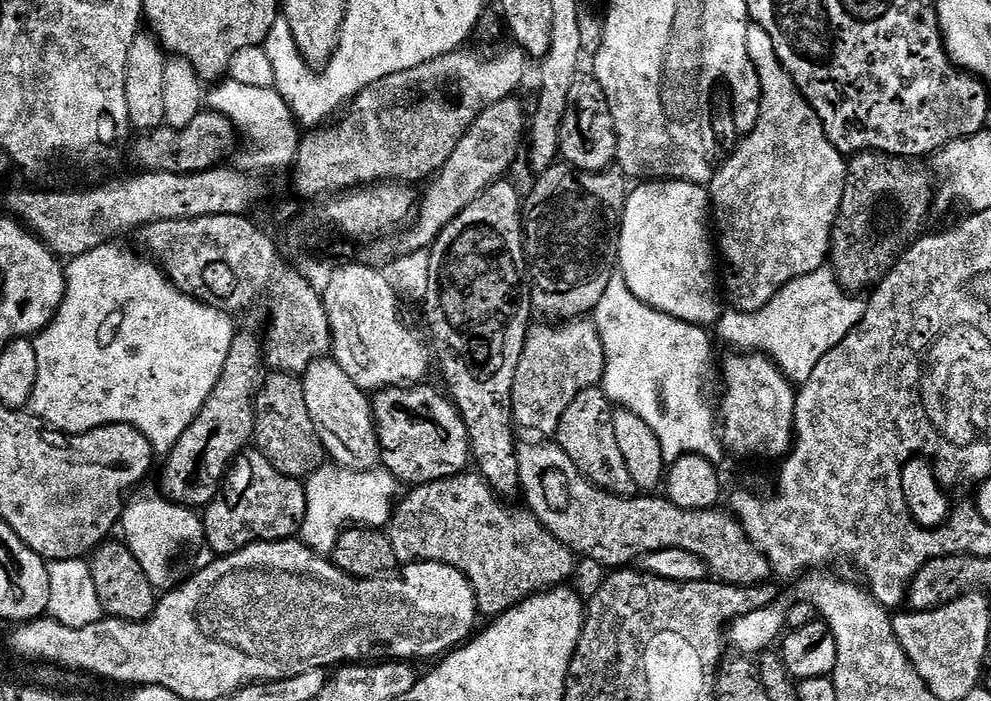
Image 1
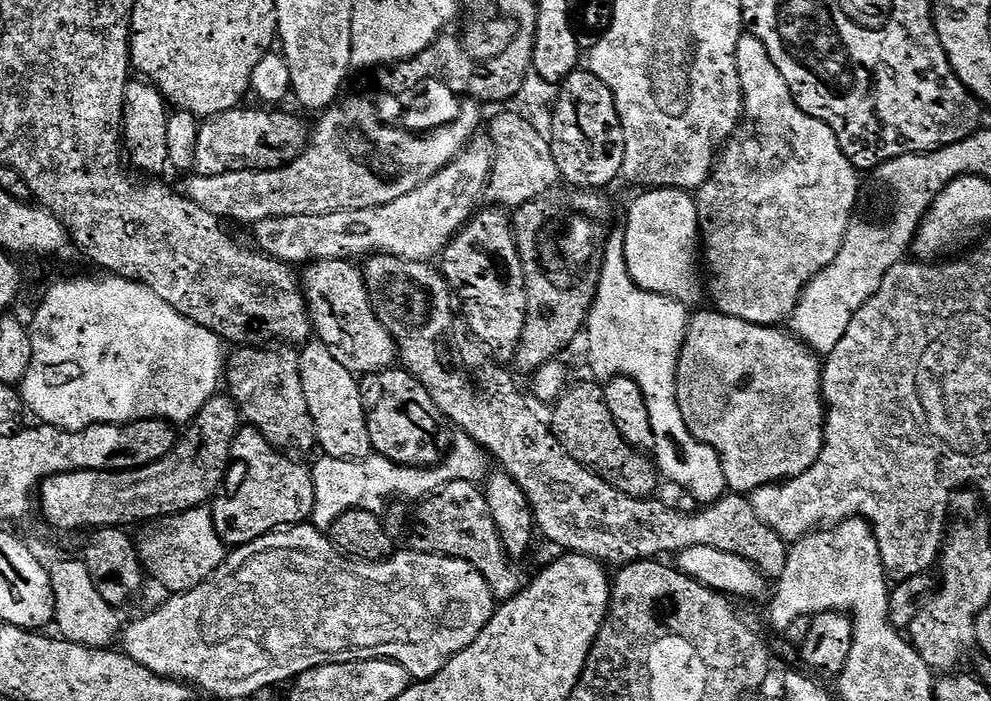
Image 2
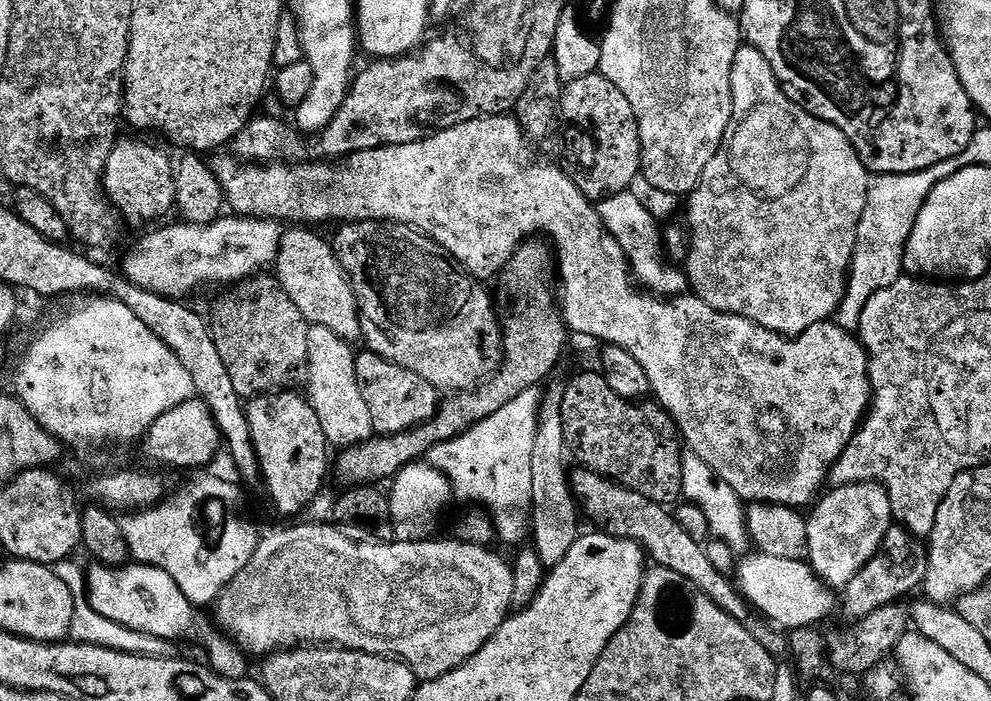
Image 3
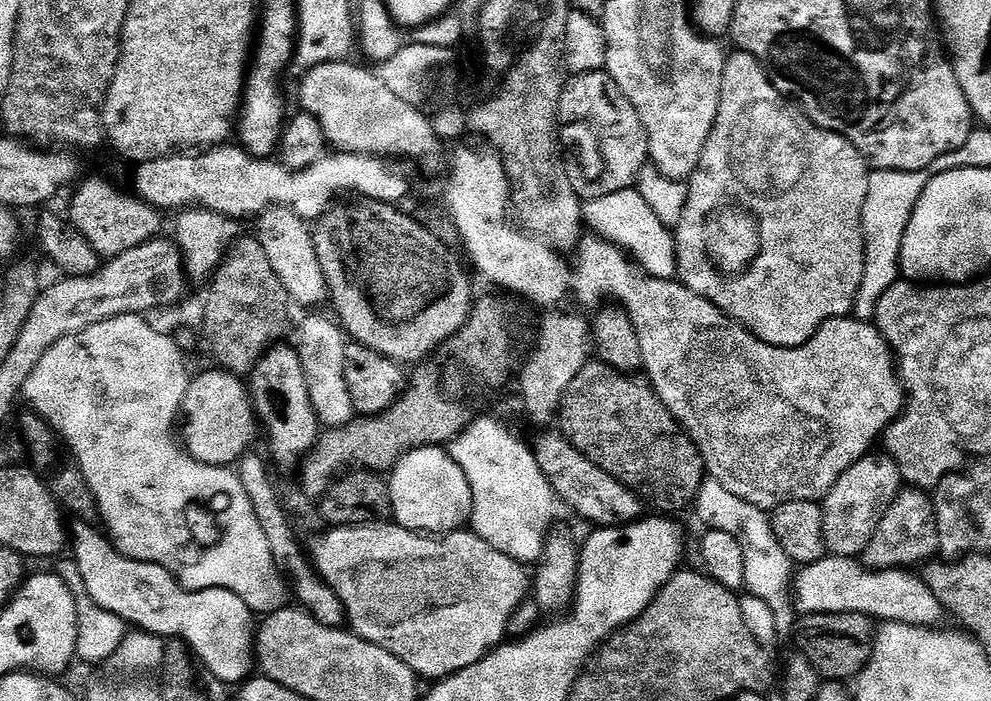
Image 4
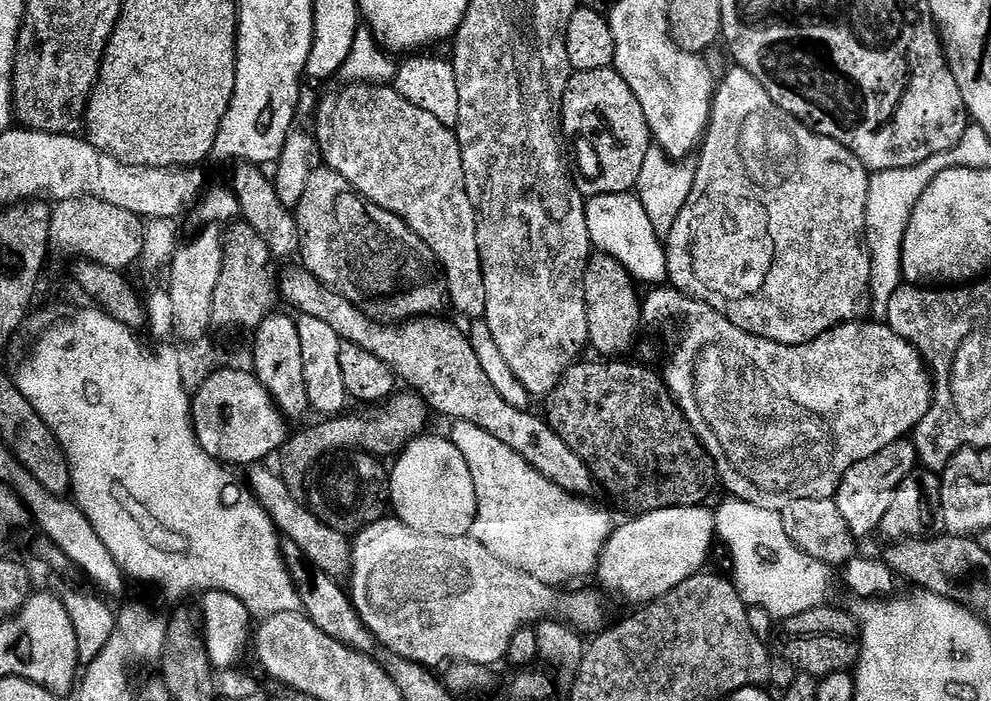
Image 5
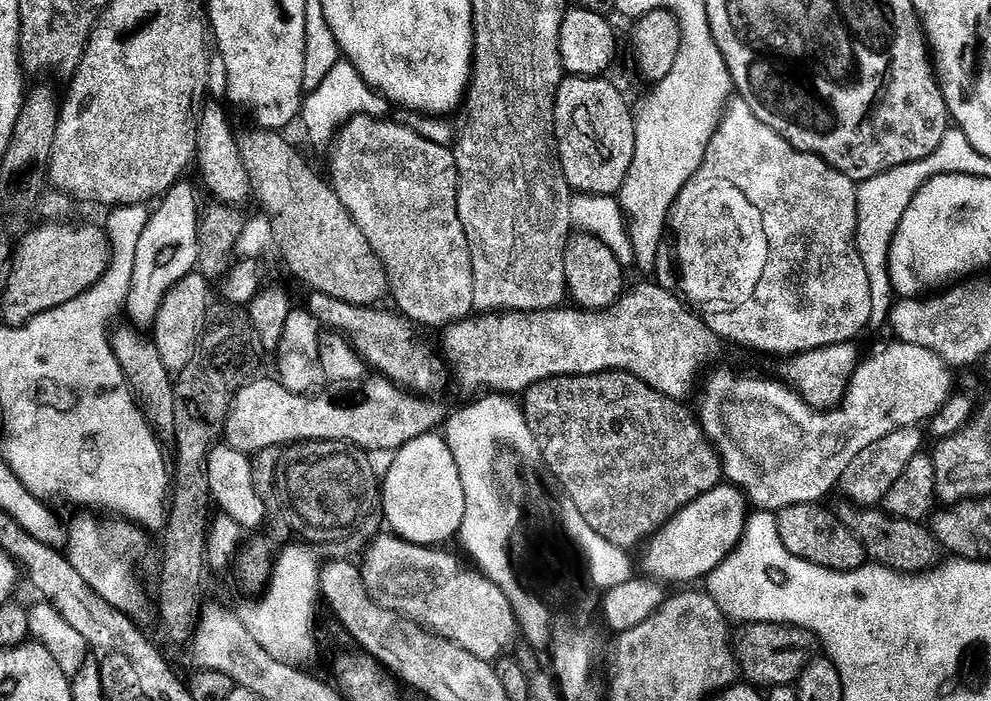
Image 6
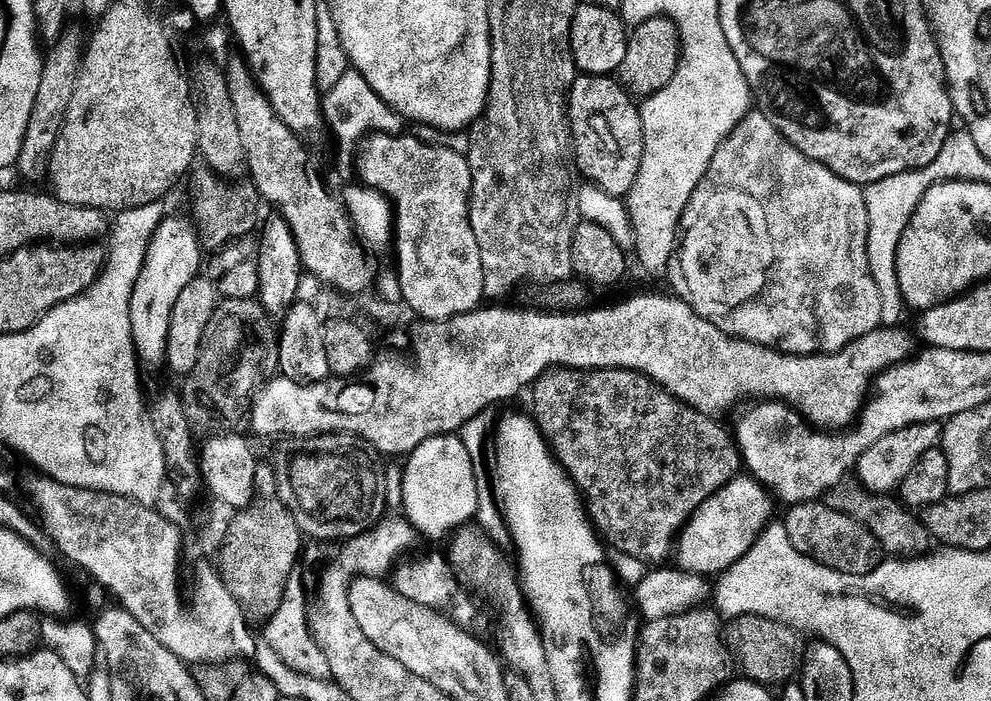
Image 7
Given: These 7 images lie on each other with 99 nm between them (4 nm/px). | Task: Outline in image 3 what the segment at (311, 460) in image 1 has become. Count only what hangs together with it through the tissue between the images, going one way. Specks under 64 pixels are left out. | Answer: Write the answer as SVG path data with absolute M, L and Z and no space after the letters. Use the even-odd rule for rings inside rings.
M256 274L243 282L237 283L220 301L210 316L210 327L214 346L222 364L226 367L226 374L234 385L235 392L242 398L251 397L259 388L258 382L262 378L262 372L268 366L274 376L281 373L292 372L307 363L309 354L309 323L304 320L298 307L284 293L275 279L268 274Z

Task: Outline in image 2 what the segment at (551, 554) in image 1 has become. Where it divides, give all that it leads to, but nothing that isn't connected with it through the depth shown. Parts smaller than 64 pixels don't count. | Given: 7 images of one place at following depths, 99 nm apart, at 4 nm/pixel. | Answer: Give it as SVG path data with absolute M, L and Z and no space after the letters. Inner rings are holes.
M458 480L443 485L432 495L424 497L415 505L416 521L410 524L410 534L407 547L413 552L433 552L439 556L453 556L459 560L470 562L486 578L490 590L497 601L512 600L526 587L526 576L520 569L521 565L513 561L507 550L502 546L502 538L498 534L498 526L494 526L494 514L490 514L490 506L484 497L483 487L479 483Z

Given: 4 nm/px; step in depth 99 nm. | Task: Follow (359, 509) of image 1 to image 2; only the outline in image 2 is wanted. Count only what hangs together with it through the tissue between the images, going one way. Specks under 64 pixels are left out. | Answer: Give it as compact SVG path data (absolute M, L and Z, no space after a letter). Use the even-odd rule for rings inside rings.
M461 432L453 437L447 455L431 468L406 467L375 454L360 460L336 459L325 455L319 459L311 467L315 492L311 523L323 532L331 529L337 518L350 509L364 509L380 514L394 498L408 498L411 502L418 502L452 481L479 483L490 470L490 458L486 450L476 440Z

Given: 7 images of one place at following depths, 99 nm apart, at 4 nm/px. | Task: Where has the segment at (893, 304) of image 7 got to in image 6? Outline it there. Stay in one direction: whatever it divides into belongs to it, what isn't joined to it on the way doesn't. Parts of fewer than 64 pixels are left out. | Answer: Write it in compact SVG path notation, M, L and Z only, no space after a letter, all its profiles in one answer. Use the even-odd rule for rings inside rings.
M918 161L891 168L888 172L878 172L867 177L868 180L858 188L860 198L860 224L856 227L858 245L864 256L864 265L869 272L879 274L886 268L885 253L889 251L892 237L910 206L910 202L920 193L922 185L928 183L928 166ZM884 252L884 255L880 257Z

